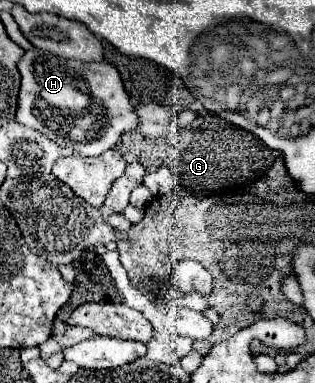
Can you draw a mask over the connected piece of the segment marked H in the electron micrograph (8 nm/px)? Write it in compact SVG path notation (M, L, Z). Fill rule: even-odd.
M31 48L17 64L21 74L17 120L63 148L81 156L99 156L113 148L119 136L137 126L133 104L121 84L119 72L107 62L81 64Z

